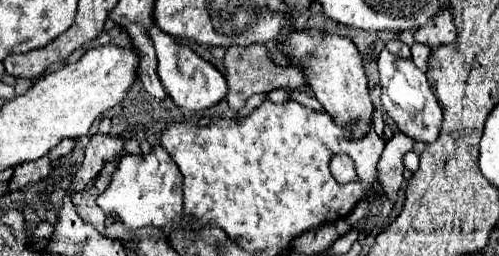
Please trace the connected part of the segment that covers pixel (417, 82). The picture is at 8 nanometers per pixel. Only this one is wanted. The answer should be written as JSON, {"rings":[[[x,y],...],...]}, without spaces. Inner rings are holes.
{"rings":[[[387,49],[379,55],[379,73],[381,73],[381,103],[385,113],[395,121],[399,131],[413,141],[433,143],[441,133],[441,105],[437,103],[435,93],[427,81],[427,75],[415,67],[411,59],[401,59]]]}

